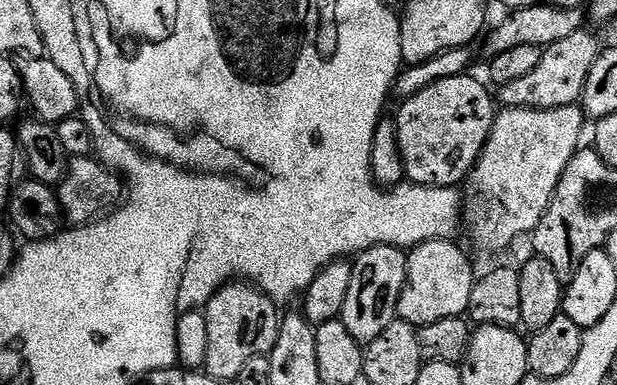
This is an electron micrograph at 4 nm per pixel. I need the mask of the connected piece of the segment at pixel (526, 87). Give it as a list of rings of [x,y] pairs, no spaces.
[[[590,29],[572,33],[565,37],[565,41],[557,41],[557,45],[544,47],[540,63],[526,77],[498,88],[498,102],[504,108],[534,111],[576,106],[582,100],[585,81],[589,81],[589,69],[593,69],[600,50],[599,39]]]

